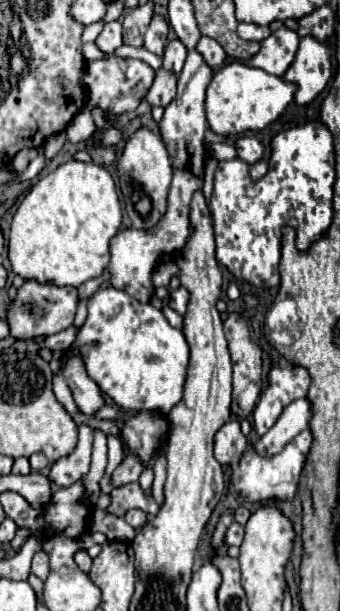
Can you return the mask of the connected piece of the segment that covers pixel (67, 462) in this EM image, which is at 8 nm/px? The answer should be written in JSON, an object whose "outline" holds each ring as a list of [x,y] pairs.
{"outline":[[[82,424],[76,450],[72,454],[56,460],[54,466],[50,468],[48,476],[60,488],[72,486],[74,482],[82,480],[88,474],[90,458],[92,458],[92,428]]]}

